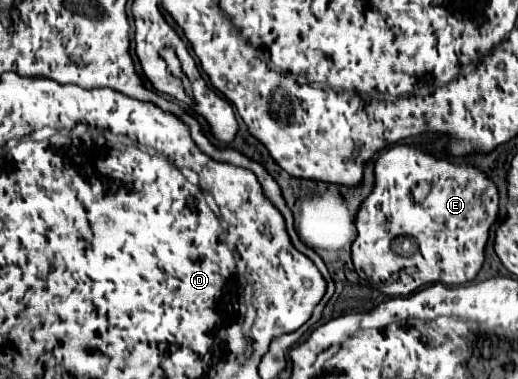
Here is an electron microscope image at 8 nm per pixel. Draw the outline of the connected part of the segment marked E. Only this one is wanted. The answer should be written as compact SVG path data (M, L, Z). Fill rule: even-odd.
M394 145L392 149L384 151L376 159L374 169L376 187L362 203L356 217L358 237L352 245L356 273L368 279L374 289L392 297L412 295L422 285L462 285L472 281L484 263L488 231L498 215L496 185L480 169L450 165L450 159L446 157L432 157L430 153L406 145ZM422 185L426 185L426 191L422 197L416 197L416 189Z

